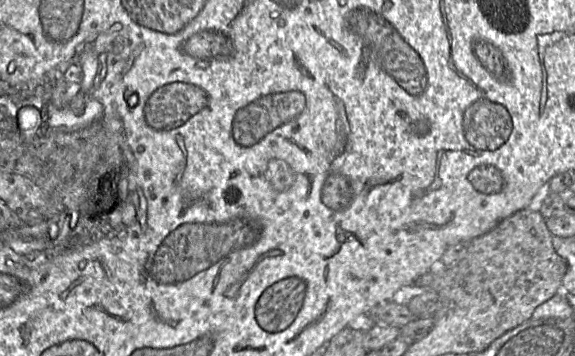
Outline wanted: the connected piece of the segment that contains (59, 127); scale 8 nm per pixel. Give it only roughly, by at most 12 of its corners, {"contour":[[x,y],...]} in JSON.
{"contour":[[95,98],[76,109],[46,103],[40,124],[52,131],[84,129],[102,117]]}

